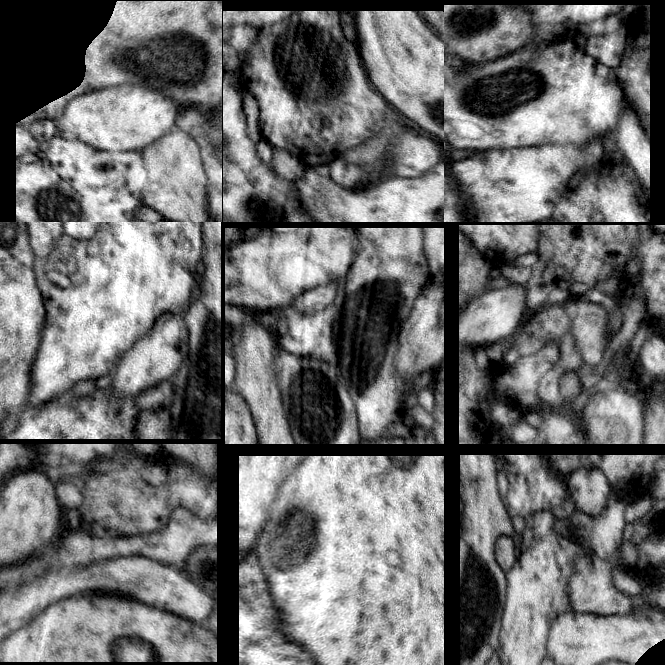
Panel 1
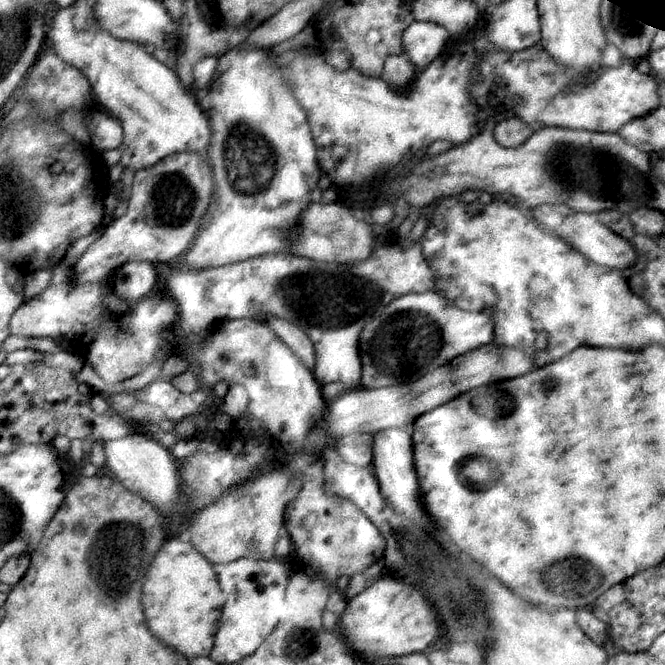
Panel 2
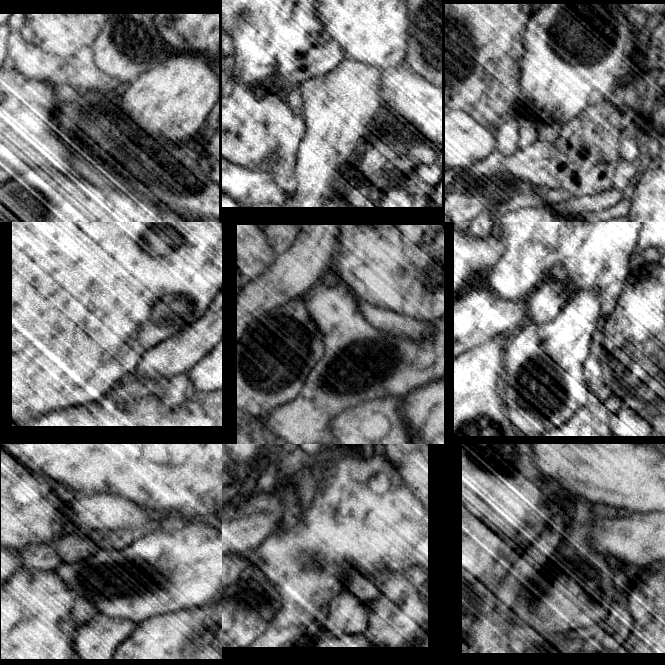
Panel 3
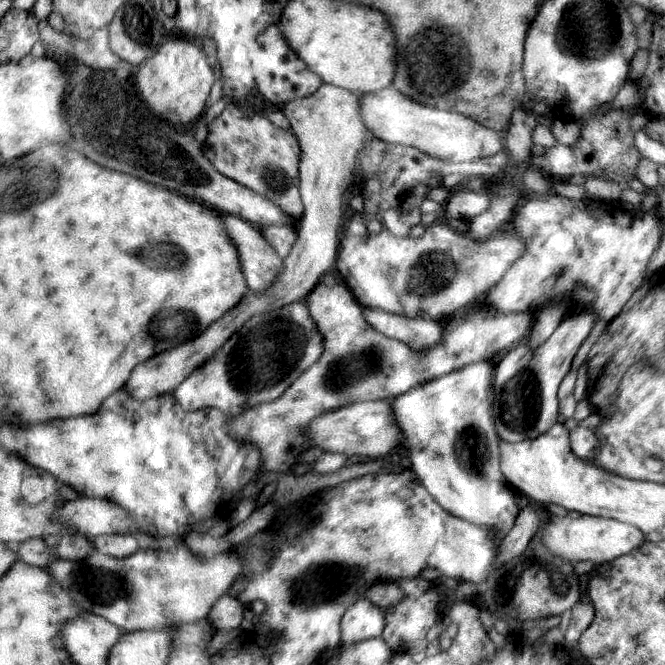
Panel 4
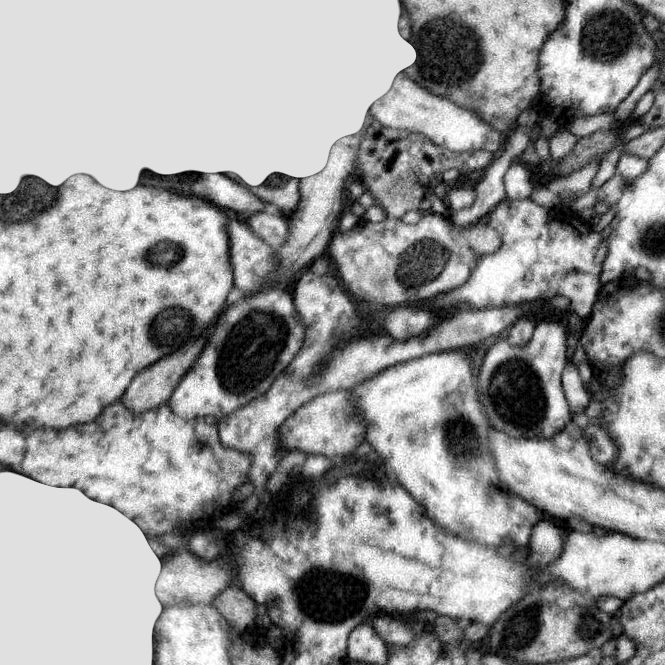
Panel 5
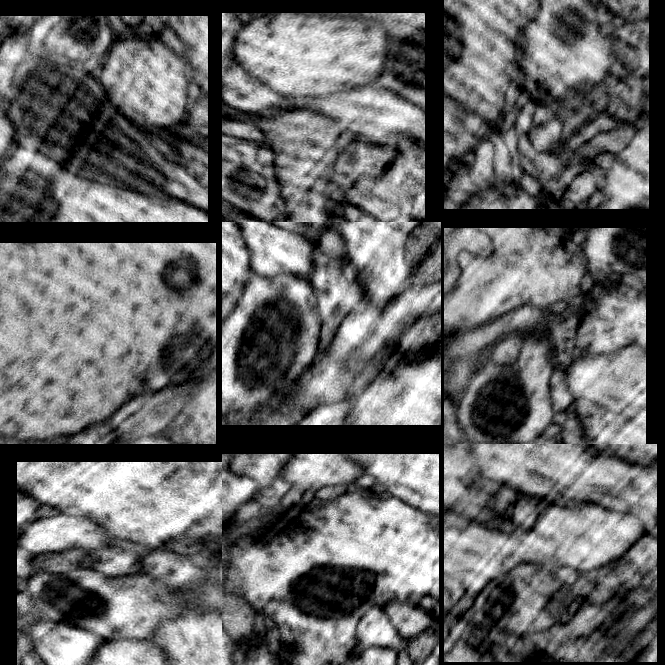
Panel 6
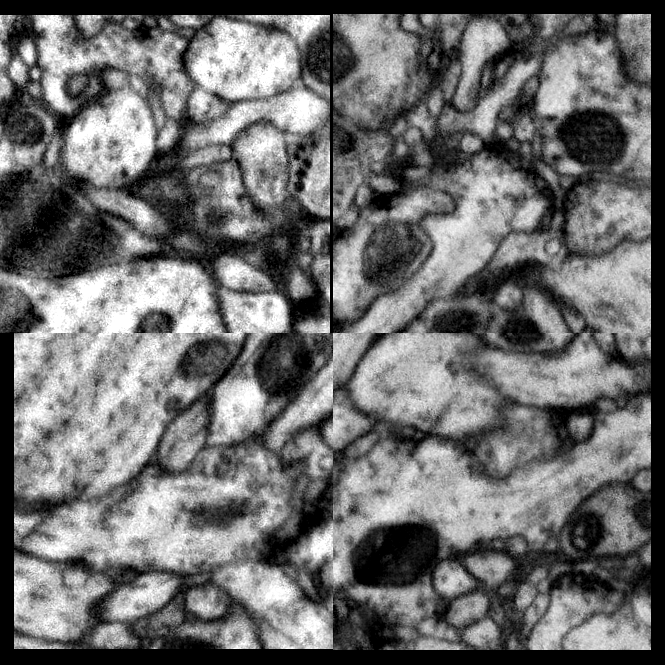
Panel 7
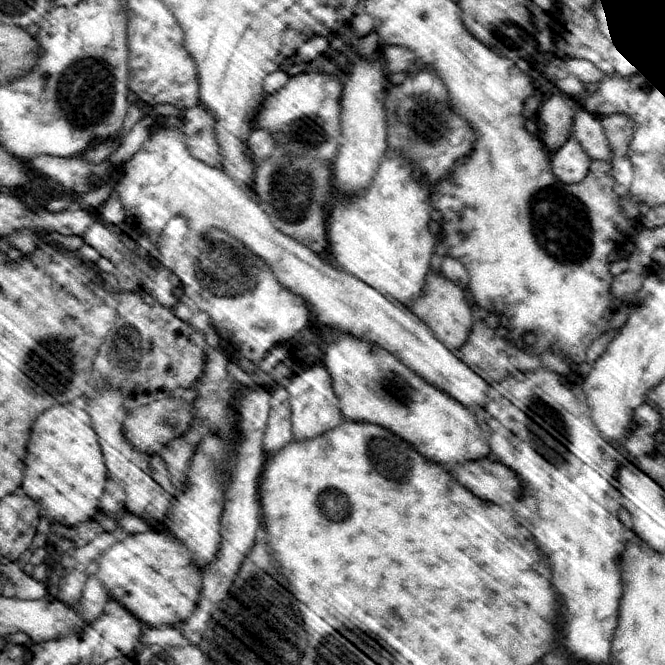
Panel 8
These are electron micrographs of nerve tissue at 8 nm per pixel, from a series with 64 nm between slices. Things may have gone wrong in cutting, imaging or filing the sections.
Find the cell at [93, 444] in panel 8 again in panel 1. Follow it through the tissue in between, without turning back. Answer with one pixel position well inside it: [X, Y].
[122, 118]

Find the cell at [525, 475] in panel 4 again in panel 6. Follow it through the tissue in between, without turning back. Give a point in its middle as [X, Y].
[539, 464]

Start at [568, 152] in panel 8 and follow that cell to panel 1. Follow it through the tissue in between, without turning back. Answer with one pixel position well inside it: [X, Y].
[589, 491]

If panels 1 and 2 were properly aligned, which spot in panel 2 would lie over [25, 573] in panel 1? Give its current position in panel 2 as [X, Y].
[444, 588]

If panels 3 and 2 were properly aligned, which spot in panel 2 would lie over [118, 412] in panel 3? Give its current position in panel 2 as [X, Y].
[578, 329]

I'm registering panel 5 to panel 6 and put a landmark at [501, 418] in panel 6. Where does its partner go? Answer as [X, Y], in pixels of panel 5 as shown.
[517, 407]

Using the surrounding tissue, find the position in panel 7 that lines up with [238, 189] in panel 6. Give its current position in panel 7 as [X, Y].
[210, 226]

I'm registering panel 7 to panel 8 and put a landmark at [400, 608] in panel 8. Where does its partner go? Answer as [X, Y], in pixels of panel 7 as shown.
[63, 342]

